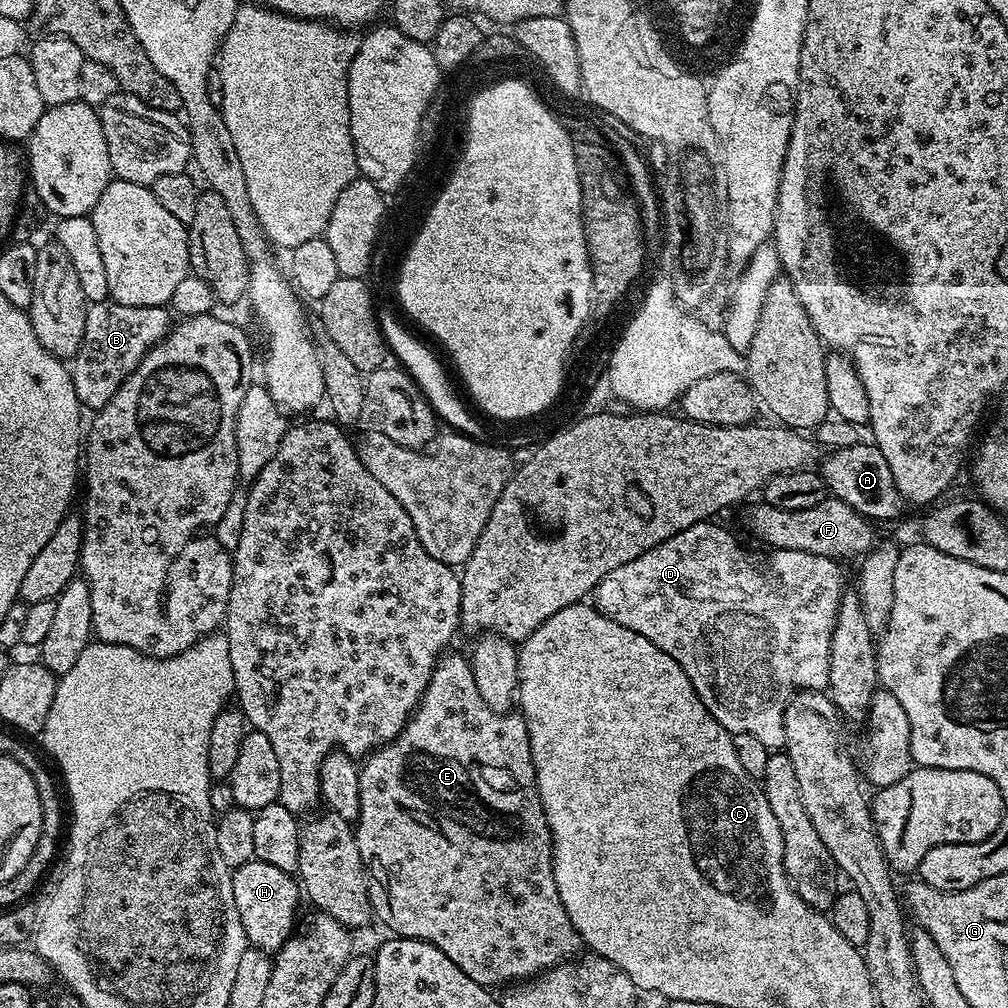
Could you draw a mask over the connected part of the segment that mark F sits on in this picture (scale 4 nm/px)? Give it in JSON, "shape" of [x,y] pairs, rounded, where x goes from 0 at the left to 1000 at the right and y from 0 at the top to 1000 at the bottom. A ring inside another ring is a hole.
{"shape":[[[822,494],[812,498],[812,502],[804,502],[800,506],[772,506],[768,502],[757,498],[751,498],[742,508],[742,524],[758,540],[763,540],[763,545],[769,546],[800,546],[804,550],[815,550],[826,554],[833,552],[856,553],[858,548],[862,548],[867,539],[865,533],[866,521],[861,513],[851,510],[834,496]]]}

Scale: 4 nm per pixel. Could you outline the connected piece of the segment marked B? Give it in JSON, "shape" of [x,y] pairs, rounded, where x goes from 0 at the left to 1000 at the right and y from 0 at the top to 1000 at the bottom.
{"shape":[[[110,296],[88,303],[81,343],[69,359],[70,378],[80,404],[96,409],[109,399],[146,349],[167,332],[167,313],[166,305],[121,304]]]}

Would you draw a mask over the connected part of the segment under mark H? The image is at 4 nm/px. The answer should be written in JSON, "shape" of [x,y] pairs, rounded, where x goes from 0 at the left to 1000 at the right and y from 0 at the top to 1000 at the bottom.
{"shape":[[[251,851],[230,865],[230,882],[232,899],[236,899],[240,923],[247,938],[259,944],[273,945],[292,925],[290,912],[300,894],[300,881],[295,870],[289,865],[276,863],[276,859]]]}

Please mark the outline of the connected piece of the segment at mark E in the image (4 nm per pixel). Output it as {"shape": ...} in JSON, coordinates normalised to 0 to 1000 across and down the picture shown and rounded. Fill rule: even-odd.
{"shape":[[[441,649],[441,650],[439,650],[439,651],[438,651],[438,652],[437,652],[437,656],[435,656],[435,657],[434,657],[434,659],[433,659],[433,663],[432,663],[432,665],[430,665],[430,666],[429,666],[429,672],[428,672],[428,673],[427,673],[427,677],[426,677],[426,678],[425,678],[425,683],[424,683],[424,685],[422,685],[422,687],[421,687],[421,690],[420,690],[420,692],[418,692],[418,694],[417,694],[417,699],[416,699],[416,700],[414,700],[414,701],[413,701],[413,704],[412,704],[412,706],[410,706],[410,707],[409,707],[409,713],[408,713],[408,714],[406,714],[406,716],[405,716],[405,719],[403,719],[403,721],[402,721],[402,722],[400,722],[400,724],[398,724],[398,725],[397,725],[397,727],[396,727],[396,728],[394,728],[394,730],[392,730],[392,732],[390,732],[390,733],[389,733],[389,734],[388,734],[388,735],[387,735],[387,736],[386,736],[386,738],[381,738],[381,739],[380,739],[380,740],[378,740],[378,741],[377,741],[377,742],[374,742],[374,743],[372,743],[372,744],[370,744],[370,745],[368,745],[368,746],[366,746],[366,747],[365,747],[365,749],[364,749],[364,750],[362,750],[362,751],[360,751],[360,754],[359,754],[359,757],[358,757],[358,758],[357,758],[357,759],[356,759],[356,766],[357,766],[357,780],[358,780],[358,808],[357,808],[357,810],[356,810],[356,811],[355,811],[355,813],[354,813],[354,813],[353,813],[353,815],[352,815],[352,816],[351,816],[351,824],[352,824],[352,826],[353,826],[353,834],[354,834],[354,835],[355,835],[355,847],[359,847],[359,855],[360,855],[360,856],[361,856],[361,861],[362,861],[362,863],[364,863],[364,864],[365,864],[365,886],[366,886],[366,887],[367,887],[367,895],[368,895],[368,896],[369,896],[369,907],[370,907],[370,910],[372,910],[372,912],[373,912],[373,913],[374,913],[374,914],[376,914],[376,913],[378,913],[378,915],[379,915],[379,916],[381,916],[381,917],[382,917],[382,919],[383,919],[383,920],[385,920],[385,921],[386,921],[386,923],[387,923],[387,924],[389,924],[389,925],[386,925],[386,926],[389,926],[389,927],[392,927],[392,928],[393,928],[393,929],[394,929],[394,930],[397,930],[397,931],[400,931],[400,932],[403,932],[403,933],[422,933],[422,934],[423,934],[423,935],[427,935],[427,936],[428,936],[428,937],[430,937],[430,938],[431,938],[431,938],[435,938],[435,942],[438,942],[438,946],[442,946],[442,950],[446,950],[446,954],[450,954],[450,958],[454,958],[454,962],[458,962],[458,966],[462,966],[462,967],[463,967],[463,968],[465,968],[465,969],[466,969],[466,970],[470,970],[470,974],[474,974],[474,975],[475,975],[475,976],[478,976],[478,977],[481,977],[481,978],[489,978],[489,977],[488,977],[488,976],[500,976],[500,977],[499,977],[499,978],[504,978],[504,977],[507,977],[507,976],[508,976],[508,975],[509,975],[509,974],[519,974],[519,973],[522,973],[522,972],[526,972],[526,971],[528,971],[528,969],[530,969],[530,968],[535,968],[535,967],[536,967],[536,965],[537,965],[537,964],[542,964],[542,963],[544,963],[544,961],[545,961],[545,960],[551,960],[551,959],[552,959],[552,957],[554,957],[554,956],[559,956],[559,955],[561,955],[561,954],[563,954],[563,953],[566,953],[566,952],[567,952],[567,951],[568,951],[568,949],[570,949],[570,948],[571,948],[571,947],[572,947],[572,945],[574,945],[574,944],[575,944],[575,943],[576,943],[576,940],[577,940],[577,934],[576,934],[576,931],[575,931],[575,928],[574,928],[574,927],[573,927],[573,926],[572,926],[572,925],[571,925],[571,924],[570,924],[570,923],[569,923],[569,919],[568,919],[568,918],[567,918],[567,916],[566,916],[566,915],[565,915],[565,907],[562,907],[562,899],[558,899],[558,891],[554,891],[554,875],[552,875],[552,874],[551,874],[551,873],[550,873],[550,851],[549,851],[549,850],[548,850],[548,824],[547,824],[547,823],[546,823],[546,819],[545,819],[545,818],[544,818],[544,816],[543,816],[543,815],[542,815],[542,808],[541,808],[541,807],[540,807],[540,805],[539,805],[539,804],[538,804],[538,796],[537,796],[537,795],[536,795],[536,789],[535,789],[535,788],[534,788],[534,780],[533,780],[533,779],[532,779],[532,765],[531,765],[531,764],[530,764],[530,752],[529,752],[529,751],[528,751],[528,749],[527,749],[527,748],[526,748],[526,728],[525,728],[525,727],[524,727],[524,725],[523,725],[523,724],[522,724],[522,716],[521,716],[521,715],[520,715],[520,712],[519,712],[519,709],[516,709],[516,708],[513,708],[513,707],[512,707],[512,710],[511,710],[511,708],[510,708],[510,707],[511,707],[511,705],[508,705],[508,704],[505,704],[505,705],[503,705],[503,706],[491,706],[491,705],[490,705],[490,704],[489,704],[489,703],[488,703],[488,702],[487,702],[487,701],[486,701],[486,700],[484,700],[484,699],[483,699],[483,698],[482,698],[482,696],[480,696],[480,695],[479,695],[479,694],[478,694],[478,688],[474,688],[474,681],[473,681],[473,680],[472,680],[472,678],[471,678],[471,677],[470,677],[470,669],[469,669],[469,668],[468,668],[468,661],[467,661],[467,658],[466,658],[466,655],[465,655],[465,652],[464,652],[464,651],[463,651],[463,650],[460,650],[460,651],[447,651],[447,649]],[[475,869],[476,869],[476,905],[456,905],[456,901],[460,901],[460,900],[462,900],[462,899],[463,899],[463,897],[464,897],[464,892],[466,892],[466,891],[467,891],[467,889],[468,889],[468,880],[470,880],[470,879],[471,879],[471,877],[472,877],[472,872],[474,872],[474,871],[475,871]]]}

